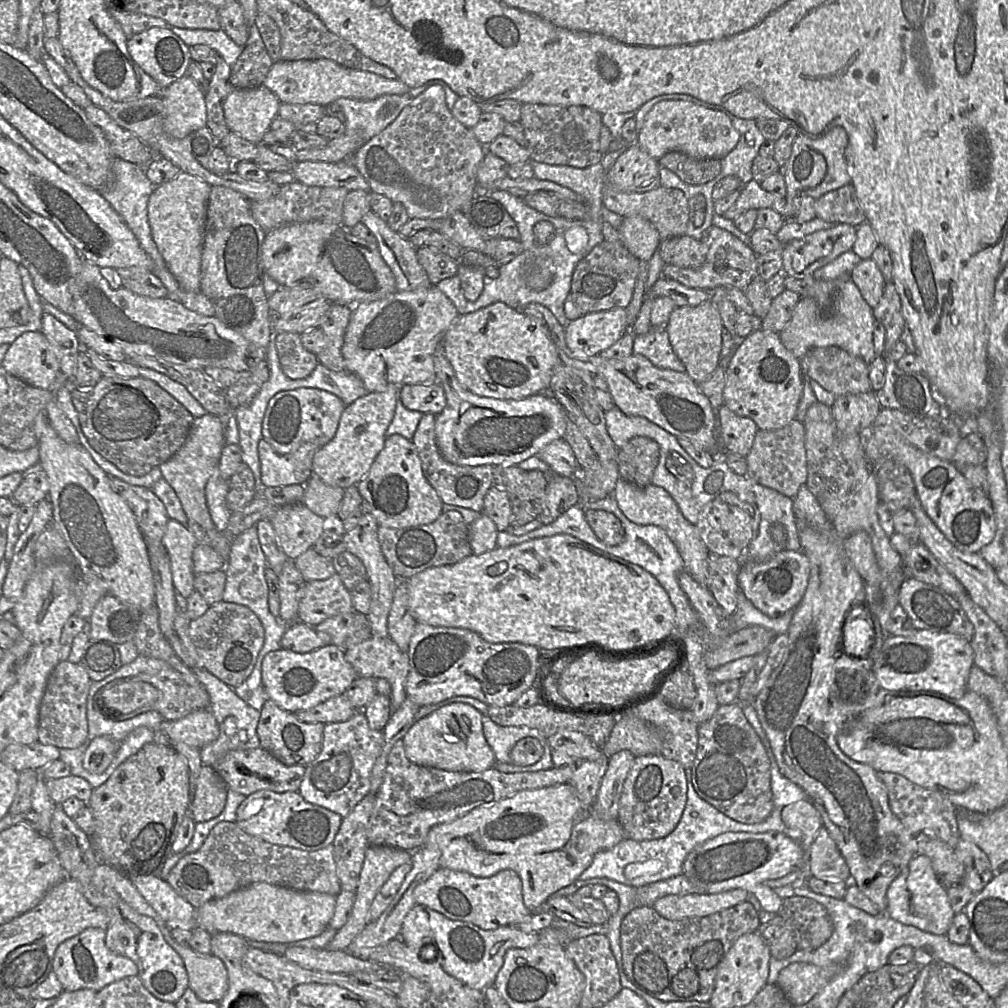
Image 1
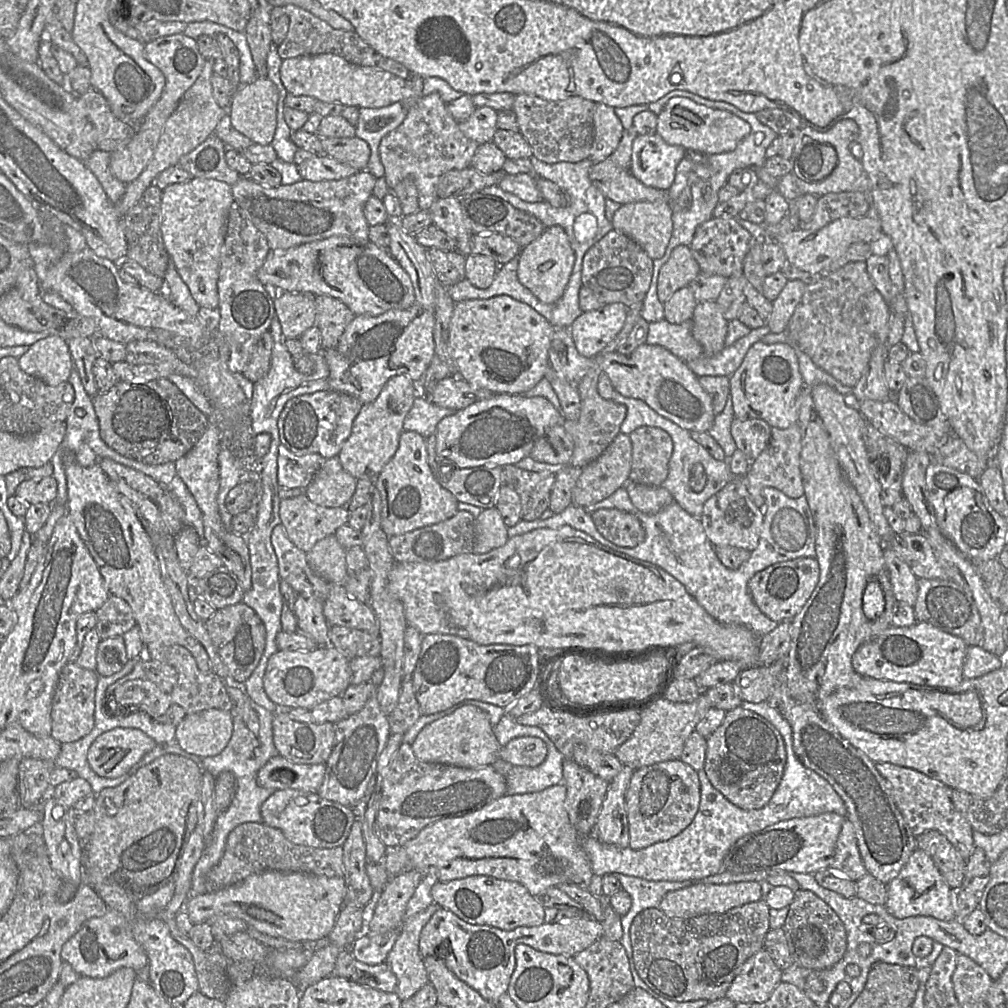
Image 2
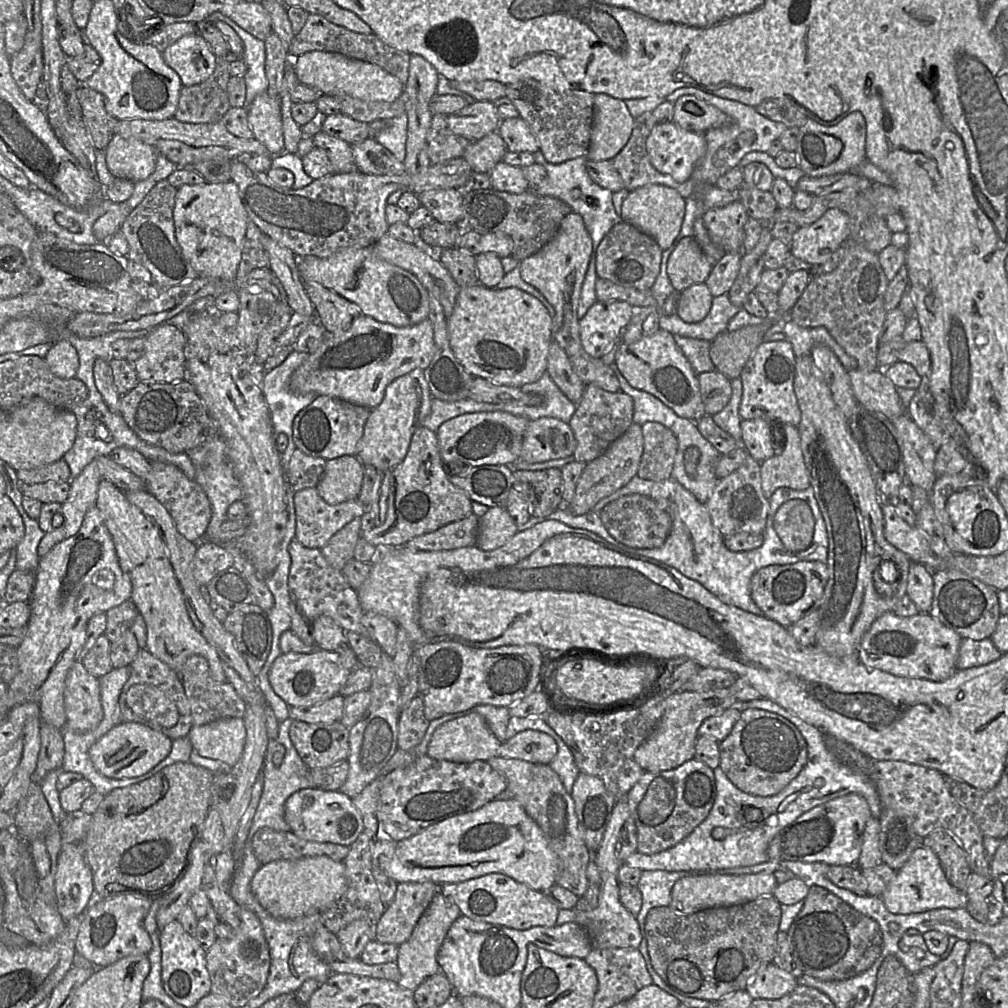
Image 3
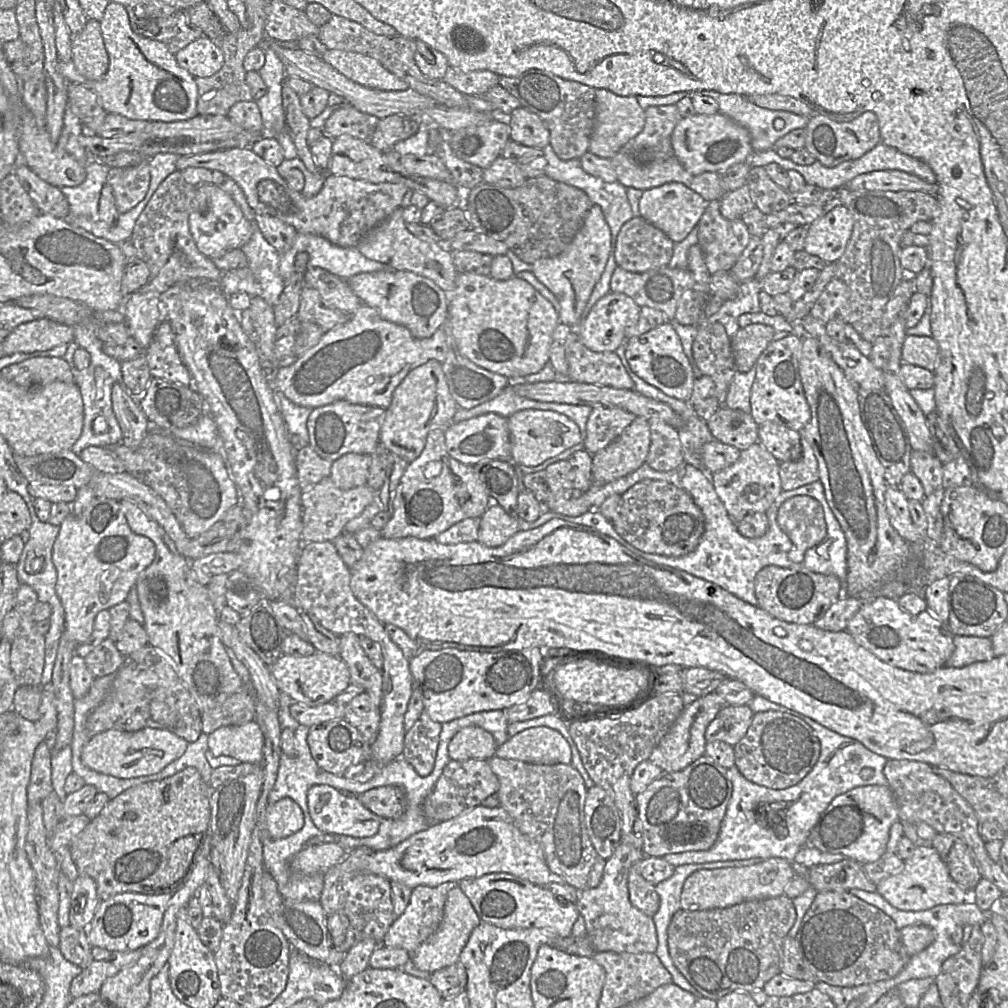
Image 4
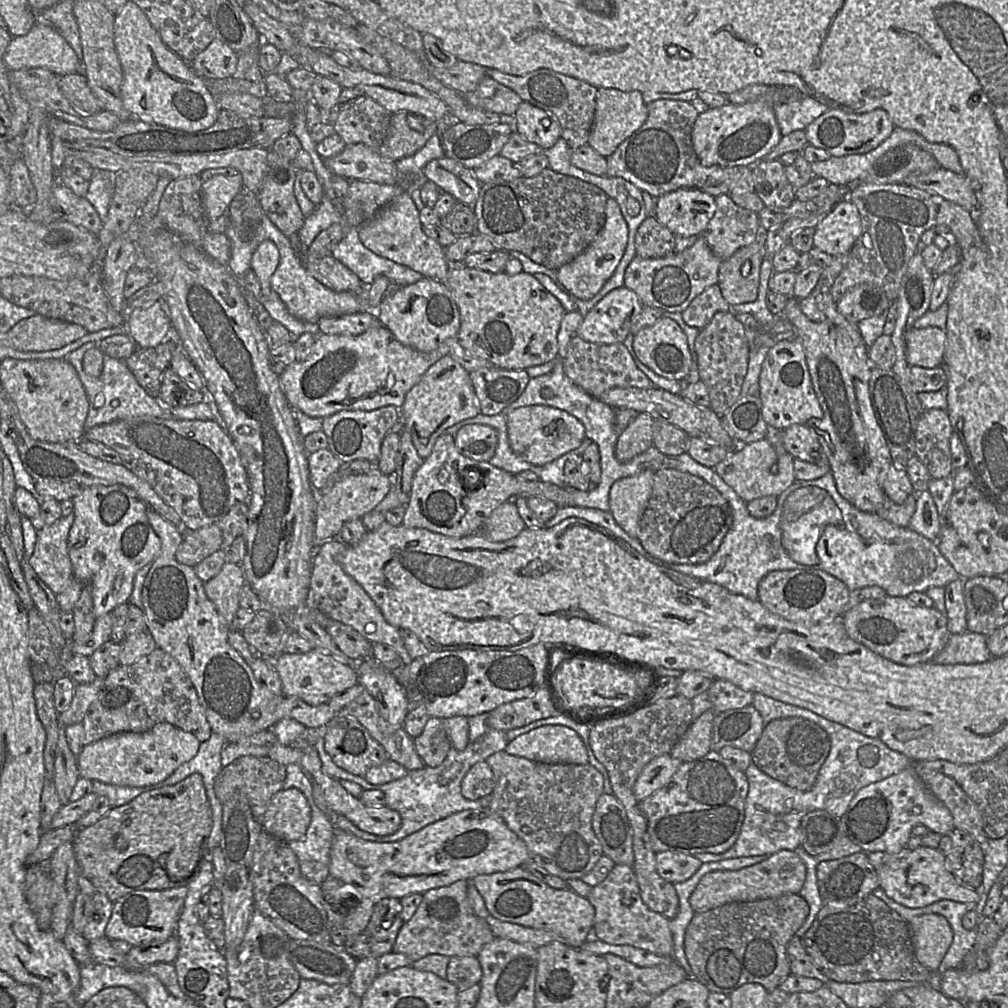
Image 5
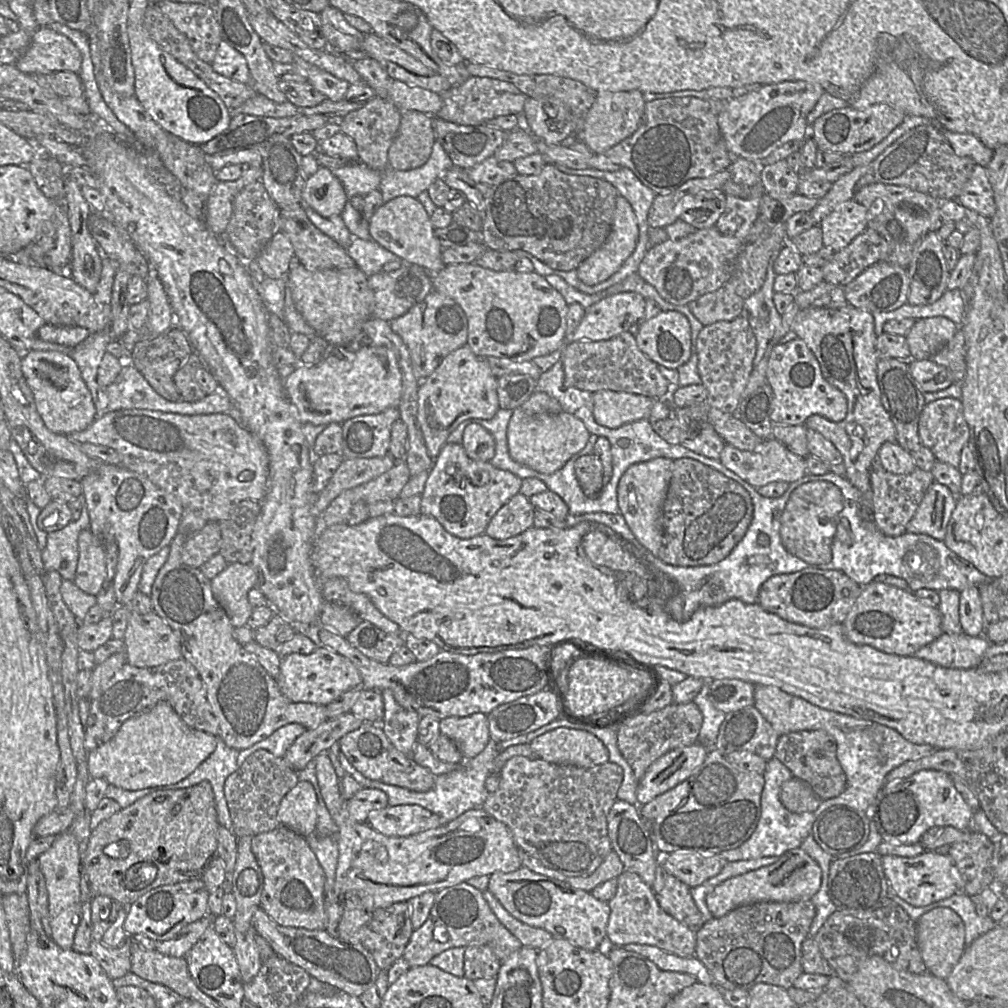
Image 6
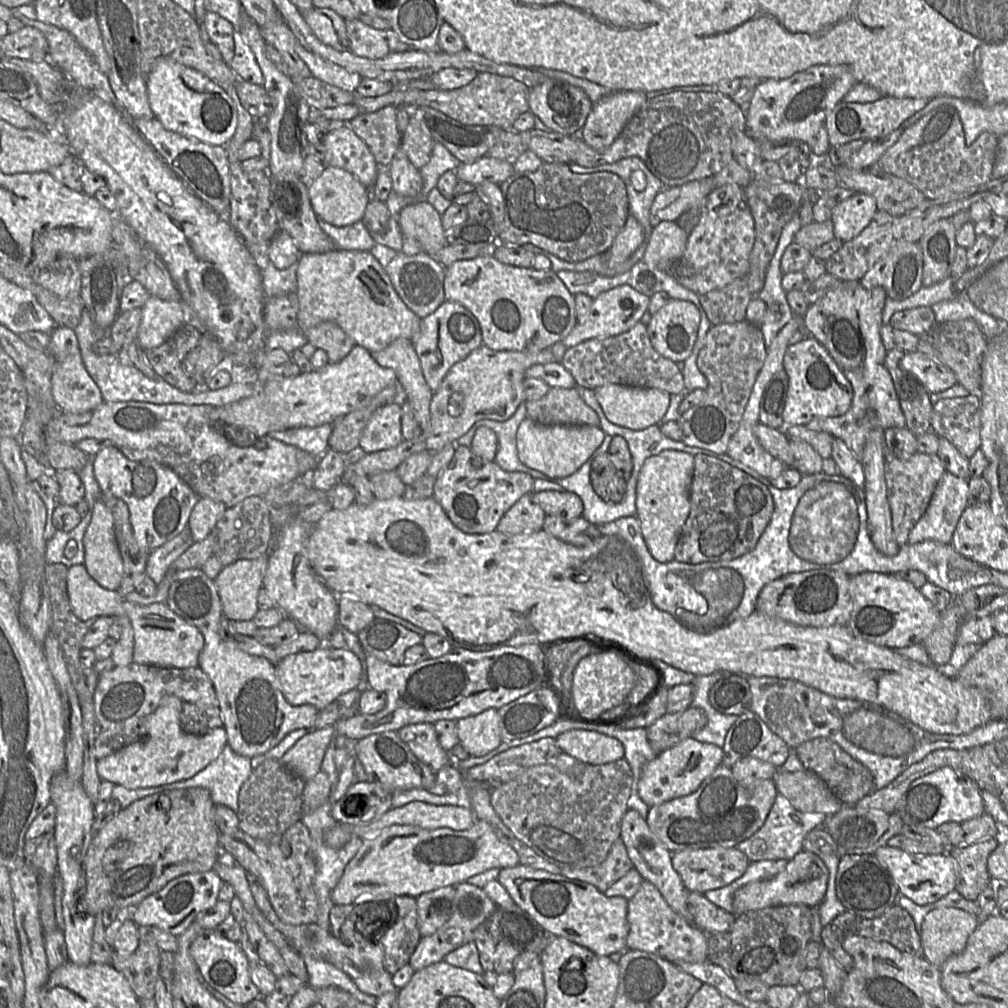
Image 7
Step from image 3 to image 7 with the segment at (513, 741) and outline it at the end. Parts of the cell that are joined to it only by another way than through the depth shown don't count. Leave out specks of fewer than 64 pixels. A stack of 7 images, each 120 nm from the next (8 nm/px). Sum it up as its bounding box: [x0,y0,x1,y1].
[555,729,624,764]

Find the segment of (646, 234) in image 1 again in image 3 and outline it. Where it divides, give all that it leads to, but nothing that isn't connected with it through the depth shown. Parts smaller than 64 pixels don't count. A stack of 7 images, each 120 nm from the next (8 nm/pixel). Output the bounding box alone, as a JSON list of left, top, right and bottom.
[620,185,685,251]

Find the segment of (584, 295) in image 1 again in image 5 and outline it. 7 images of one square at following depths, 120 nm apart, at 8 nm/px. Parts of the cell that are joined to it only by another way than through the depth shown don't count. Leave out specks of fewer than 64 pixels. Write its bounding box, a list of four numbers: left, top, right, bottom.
[635,215,674,258]

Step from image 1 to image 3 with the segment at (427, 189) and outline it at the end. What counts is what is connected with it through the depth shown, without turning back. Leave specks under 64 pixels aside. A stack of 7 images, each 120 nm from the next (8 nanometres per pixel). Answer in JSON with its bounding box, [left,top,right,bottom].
[428,113,470,165]

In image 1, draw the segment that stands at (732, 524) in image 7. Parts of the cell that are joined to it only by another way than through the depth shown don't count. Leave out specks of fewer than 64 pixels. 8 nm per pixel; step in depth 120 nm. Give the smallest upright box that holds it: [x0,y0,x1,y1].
[585,509,625,546]

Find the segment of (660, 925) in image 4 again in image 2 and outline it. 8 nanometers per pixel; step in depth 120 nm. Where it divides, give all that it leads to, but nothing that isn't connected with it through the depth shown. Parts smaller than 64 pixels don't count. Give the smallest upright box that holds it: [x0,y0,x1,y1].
[615,874,689,997]

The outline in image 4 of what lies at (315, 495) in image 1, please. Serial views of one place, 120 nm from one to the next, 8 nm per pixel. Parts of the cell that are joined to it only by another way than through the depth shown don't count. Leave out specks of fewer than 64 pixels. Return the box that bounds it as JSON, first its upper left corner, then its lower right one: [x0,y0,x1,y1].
[330,453,370,490]

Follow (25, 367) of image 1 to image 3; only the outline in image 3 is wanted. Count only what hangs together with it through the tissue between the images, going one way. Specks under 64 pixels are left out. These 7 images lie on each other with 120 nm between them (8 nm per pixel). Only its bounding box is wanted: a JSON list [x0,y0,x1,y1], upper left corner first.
[43,339,79,378]

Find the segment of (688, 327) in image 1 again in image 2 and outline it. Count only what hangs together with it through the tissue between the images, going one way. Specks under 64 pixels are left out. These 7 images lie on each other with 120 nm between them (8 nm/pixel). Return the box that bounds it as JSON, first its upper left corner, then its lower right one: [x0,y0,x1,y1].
[691,300,728,355]

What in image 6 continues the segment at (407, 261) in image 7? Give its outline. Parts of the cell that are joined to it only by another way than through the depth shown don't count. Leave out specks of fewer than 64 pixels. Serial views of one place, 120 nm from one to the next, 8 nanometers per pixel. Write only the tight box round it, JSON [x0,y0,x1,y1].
[368,263,434,321]

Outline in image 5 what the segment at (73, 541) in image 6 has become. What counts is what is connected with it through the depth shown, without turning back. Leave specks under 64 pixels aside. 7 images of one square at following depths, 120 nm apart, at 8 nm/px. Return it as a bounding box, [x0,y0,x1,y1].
[26,512,74,594]

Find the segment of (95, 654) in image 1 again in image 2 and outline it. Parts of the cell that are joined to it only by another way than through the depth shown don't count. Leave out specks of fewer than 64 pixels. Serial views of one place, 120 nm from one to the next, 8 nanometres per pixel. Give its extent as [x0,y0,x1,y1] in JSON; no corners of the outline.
[95,636,128,676]

